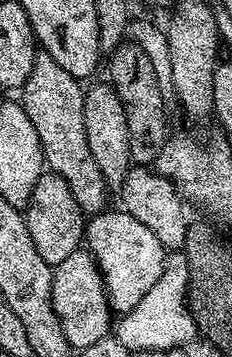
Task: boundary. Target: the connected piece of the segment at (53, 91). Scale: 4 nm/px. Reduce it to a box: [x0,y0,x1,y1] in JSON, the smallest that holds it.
[21,52,109,216]

